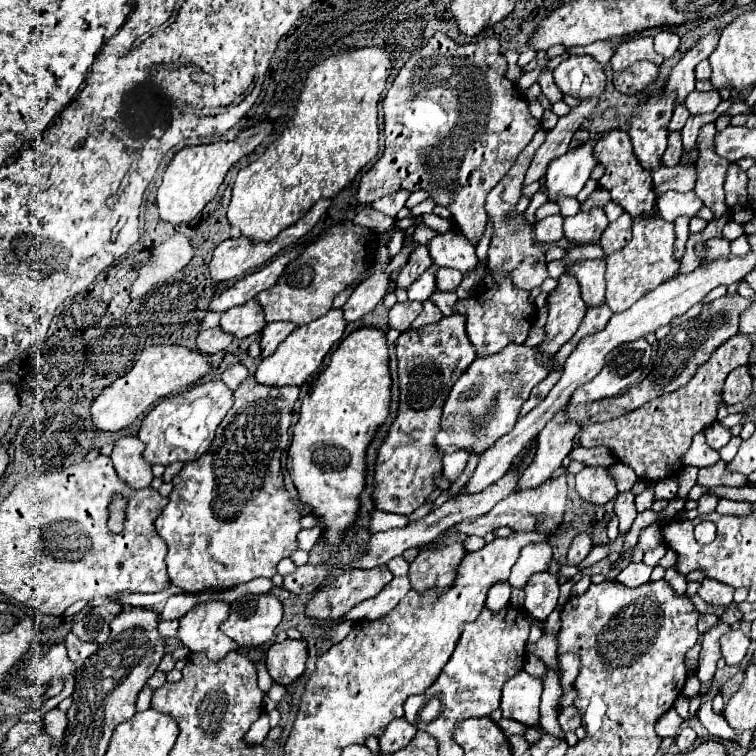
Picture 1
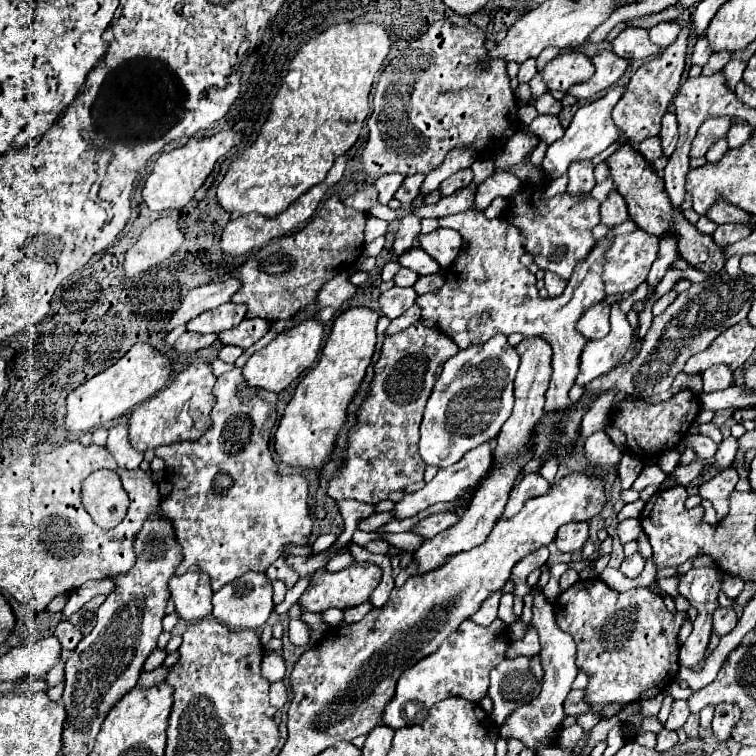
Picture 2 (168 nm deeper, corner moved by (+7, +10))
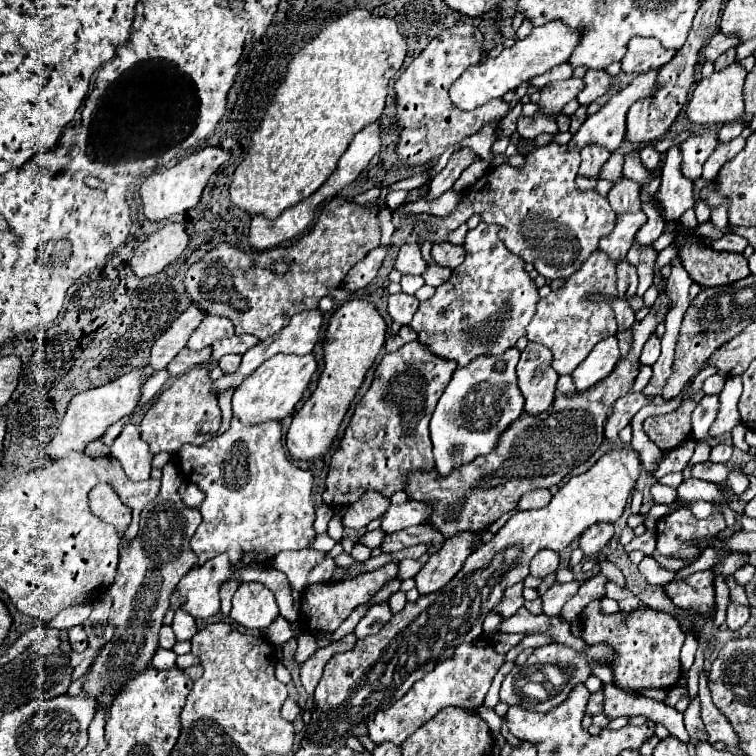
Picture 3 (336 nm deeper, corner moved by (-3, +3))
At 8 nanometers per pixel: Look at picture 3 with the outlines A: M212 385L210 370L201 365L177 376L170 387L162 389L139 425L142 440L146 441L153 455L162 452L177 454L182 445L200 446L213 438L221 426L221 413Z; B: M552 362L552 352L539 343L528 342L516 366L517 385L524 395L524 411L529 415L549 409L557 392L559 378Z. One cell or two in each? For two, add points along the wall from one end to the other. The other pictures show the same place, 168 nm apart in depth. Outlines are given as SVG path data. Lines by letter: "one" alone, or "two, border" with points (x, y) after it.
A: one
B: one

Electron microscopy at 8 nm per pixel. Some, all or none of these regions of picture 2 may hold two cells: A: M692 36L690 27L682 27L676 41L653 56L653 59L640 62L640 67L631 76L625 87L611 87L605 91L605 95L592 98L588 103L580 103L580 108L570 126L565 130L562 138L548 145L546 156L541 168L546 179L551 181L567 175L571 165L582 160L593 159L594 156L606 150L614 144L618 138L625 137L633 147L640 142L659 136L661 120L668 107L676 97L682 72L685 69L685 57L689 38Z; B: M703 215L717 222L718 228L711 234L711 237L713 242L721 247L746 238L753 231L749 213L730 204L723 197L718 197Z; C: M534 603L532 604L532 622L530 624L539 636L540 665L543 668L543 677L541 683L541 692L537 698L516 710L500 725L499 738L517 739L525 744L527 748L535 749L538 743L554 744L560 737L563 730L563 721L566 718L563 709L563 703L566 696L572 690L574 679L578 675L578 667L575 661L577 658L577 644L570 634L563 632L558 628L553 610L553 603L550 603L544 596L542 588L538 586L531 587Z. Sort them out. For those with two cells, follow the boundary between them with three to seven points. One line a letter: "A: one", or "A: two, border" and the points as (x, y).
A: two, border (625, 87), (613, 106), (611, 114), (611, 118), (623, 136)
B: two, border (718, 225), (726, 222), (746, 222), (750, 225)
C: one

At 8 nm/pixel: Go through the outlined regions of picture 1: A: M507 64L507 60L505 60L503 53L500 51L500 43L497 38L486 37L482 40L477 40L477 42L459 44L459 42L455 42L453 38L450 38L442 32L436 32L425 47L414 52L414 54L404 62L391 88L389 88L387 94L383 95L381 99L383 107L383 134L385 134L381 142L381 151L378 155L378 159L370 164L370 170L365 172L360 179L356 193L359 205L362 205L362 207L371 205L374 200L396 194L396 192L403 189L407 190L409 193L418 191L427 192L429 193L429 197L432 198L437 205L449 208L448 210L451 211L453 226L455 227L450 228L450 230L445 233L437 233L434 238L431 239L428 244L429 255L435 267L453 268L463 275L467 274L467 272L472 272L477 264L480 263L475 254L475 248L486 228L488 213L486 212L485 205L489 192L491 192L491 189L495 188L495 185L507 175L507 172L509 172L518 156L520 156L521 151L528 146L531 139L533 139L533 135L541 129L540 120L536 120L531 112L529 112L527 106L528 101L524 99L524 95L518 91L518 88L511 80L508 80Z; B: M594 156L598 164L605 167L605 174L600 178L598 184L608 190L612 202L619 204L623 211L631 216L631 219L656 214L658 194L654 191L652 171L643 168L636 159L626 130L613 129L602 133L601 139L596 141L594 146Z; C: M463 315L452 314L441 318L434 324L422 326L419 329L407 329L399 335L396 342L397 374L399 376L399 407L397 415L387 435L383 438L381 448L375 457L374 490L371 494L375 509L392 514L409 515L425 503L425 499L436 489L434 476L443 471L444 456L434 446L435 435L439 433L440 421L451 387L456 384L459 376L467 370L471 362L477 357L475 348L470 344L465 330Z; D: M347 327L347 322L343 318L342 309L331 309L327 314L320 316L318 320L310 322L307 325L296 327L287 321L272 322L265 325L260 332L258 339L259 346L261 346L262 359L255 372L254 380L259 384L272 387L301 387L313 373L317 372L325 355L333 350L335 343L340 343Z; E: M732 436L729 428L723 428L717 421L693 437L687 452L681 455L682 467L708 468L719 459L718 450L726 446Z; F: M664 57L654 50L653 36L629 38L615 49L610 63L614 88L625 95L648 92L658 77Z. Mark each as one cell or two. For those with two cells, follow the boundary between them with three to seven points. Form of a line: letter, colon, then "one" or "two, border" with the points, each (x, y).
A: two, border (455, 227), (466, 237), (476, 246)
B: one
C: one
D: two, border (295, 326), (270, 355), (262, 358)
E: two, border (703, 431), (707, 444), (717, 452)
F: two, border (658, 66), (647, 59), (642, 59), (635, 61), (621, 71), (614, 72)

